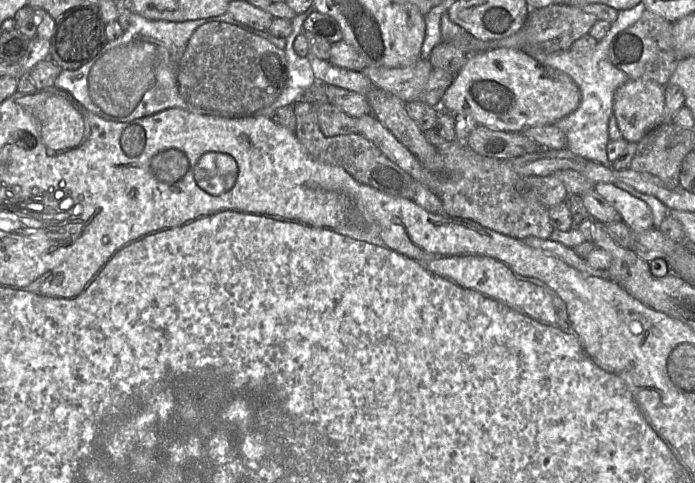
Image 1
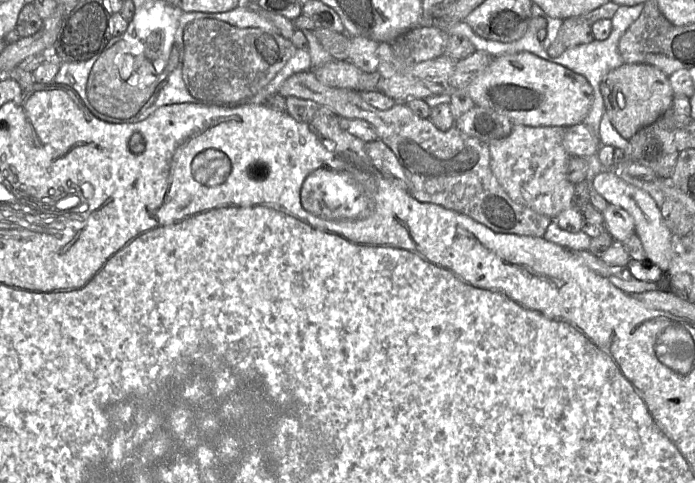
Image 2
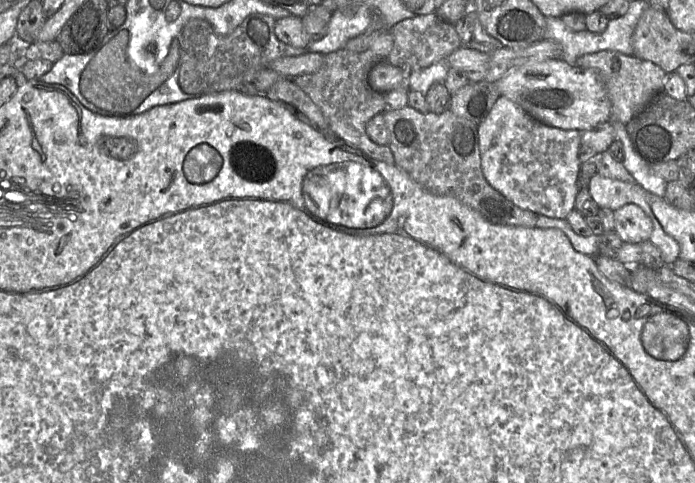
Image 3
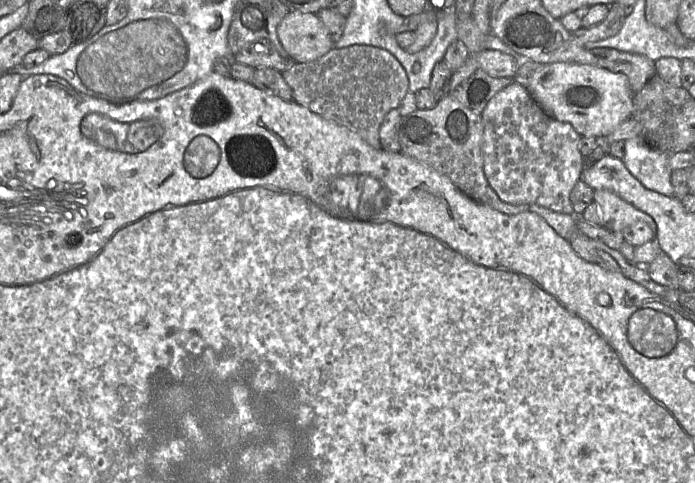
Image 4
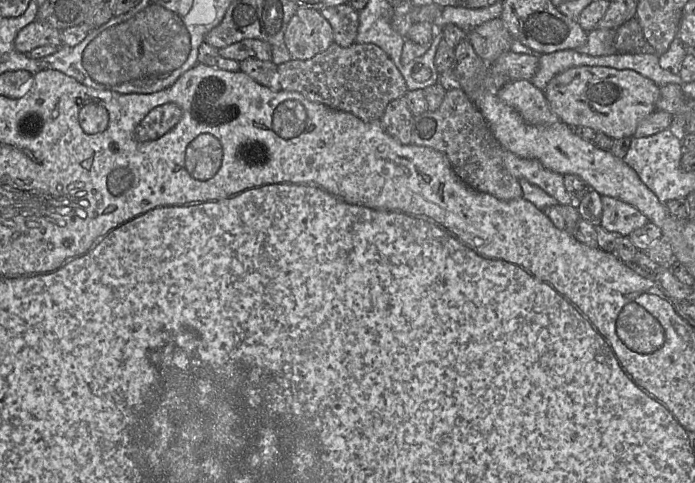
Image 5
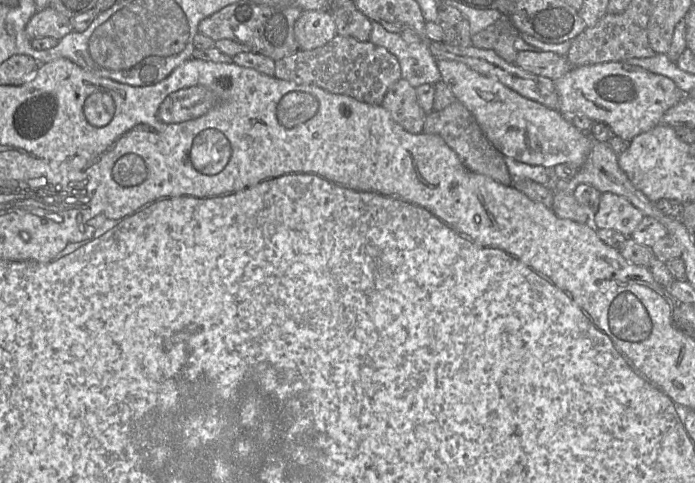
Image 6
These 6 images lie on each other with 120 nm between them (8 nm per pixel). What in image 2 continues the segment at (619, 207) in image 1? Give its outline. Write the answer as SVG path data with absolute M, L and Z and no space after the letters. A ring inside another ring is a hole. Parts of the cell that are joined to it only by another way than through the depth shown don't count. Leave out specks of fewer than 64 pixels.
M605 171L594 176L593 186L609 204L625 209L633 217L635 232L642 242L647 259L667 274L668 265L673 256L675 236L665 224L661 208L652 196L643 189L626 182L614 171Z

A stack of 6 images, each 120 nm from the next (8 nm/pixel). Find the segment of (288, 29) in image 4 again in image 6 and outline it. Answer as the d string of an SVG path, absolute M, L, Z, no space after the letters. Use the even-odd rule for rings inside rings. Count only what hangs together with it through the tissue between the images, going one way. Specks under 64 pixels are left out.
M305 10L295 22L294 35L300 50L313 50L331 41L337 29L326 10Z

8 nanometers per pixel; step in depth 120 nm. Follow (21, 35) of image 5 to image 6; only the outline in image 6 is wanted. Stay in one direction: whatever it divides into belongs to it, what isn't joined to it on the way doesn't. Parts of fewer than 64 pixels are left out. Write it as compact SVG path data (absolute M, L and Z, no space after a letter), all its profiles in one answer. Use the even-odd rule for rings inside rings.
M51 7L38 10L25 28L26 35L30 40L50 37L60 41L72 30L72 19L60 14Z

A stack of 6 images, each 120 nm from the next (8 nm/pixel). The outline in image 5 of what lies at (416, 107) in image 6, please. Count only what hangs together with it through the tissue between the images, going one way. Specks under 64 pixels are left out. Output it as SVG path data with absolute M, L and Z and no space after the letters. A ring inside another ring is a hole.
M405 94L387 105L380 122L386 133L399 143L408 145L411 144L413 119Z

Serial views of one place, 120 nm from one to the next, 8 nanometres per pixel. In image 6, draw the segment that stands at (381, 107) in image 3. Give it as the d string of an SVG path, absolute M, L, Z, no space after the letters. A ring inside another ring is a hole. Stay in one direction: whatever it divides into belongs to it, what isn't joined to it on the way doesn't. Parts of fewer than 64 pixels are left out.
M337 34L331 41L321 47L313 50L298 49L293 54L275 61L275 77L299 85L314 85L330 93L350 96L370 105L381 105L389 88L400 80L402 75L397 58L386 48L369 40L360 42L353 37Z

